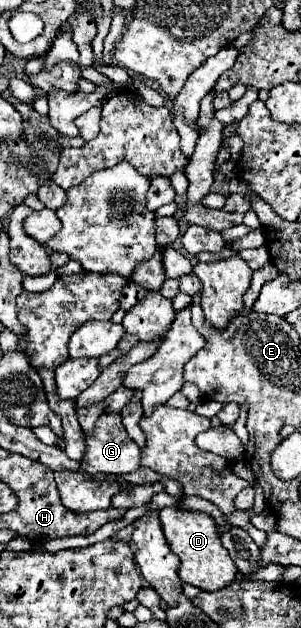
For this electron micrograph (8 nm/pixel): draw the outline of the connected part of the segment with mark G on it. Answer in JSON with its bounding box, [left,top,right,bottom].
[81,414,141,474]

